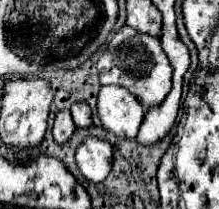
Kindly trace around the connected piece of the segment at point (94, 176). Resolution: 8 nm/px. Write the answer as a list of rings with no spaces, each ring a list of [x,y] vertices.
[[[86,138],[76,150],[76,162],[82,176],[90,182],[104,182],[112,170],[112,146],[100,138]]]

